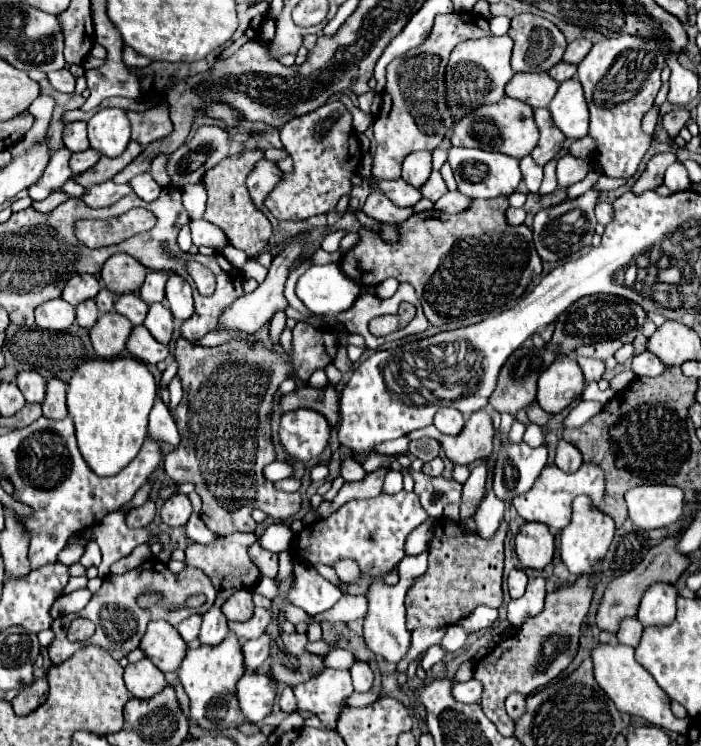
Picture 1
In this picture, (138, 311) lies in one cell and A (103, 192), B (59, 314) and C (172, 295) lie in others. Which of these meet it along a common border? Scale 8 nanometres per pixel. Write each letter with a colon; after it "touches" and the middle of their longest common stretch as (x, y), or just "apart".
A: apart
B: apart
C: apart

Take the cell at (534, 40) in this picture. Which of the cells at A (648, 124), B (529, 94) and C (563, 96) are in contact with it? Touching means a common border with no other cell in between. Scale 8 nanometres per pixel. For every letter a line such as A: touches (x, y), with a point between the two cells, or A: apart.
A: apart
B: touches (531, 72)
C: apart

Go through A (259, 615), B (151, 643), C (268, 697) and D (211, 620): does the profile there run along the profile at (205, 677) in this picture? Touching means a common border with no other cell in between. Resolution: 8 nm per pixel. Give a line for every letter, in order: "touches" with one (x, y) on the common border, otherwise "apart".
A: touches (235, 635)
B: touches (181, 661)
C: touches (237, 698)
D: touches (213, 645)

